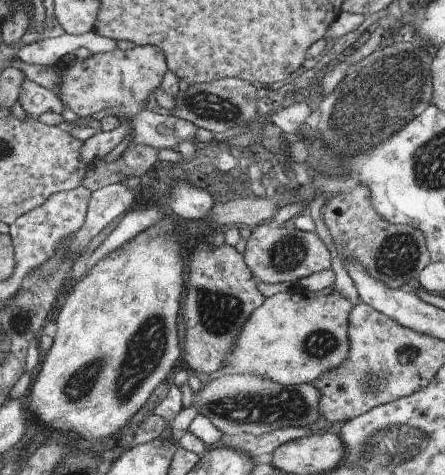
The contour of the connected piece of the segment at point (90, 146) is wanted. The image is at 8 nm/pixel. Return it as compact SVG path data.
M120 124L113 132L99 130L99 132L96 132L83 142L83 146L81 146L81 160L83 160L85 164L90 165L100 161L109 154L125 136L131 136L133 132L134 130L131 130L131 128L125 126L125 124Z

